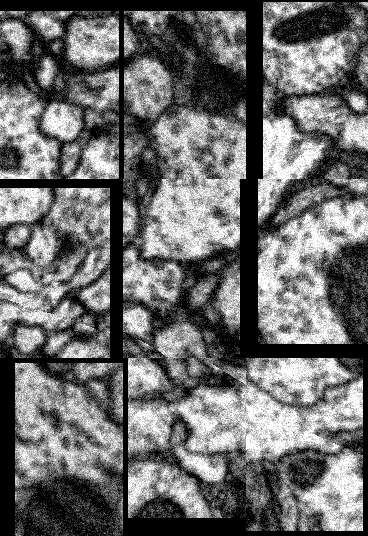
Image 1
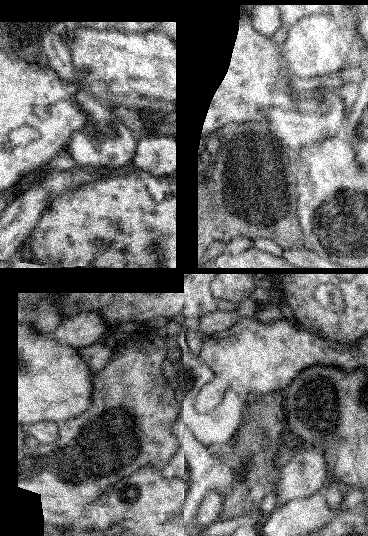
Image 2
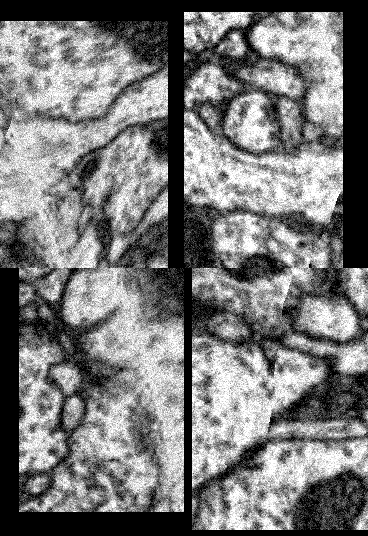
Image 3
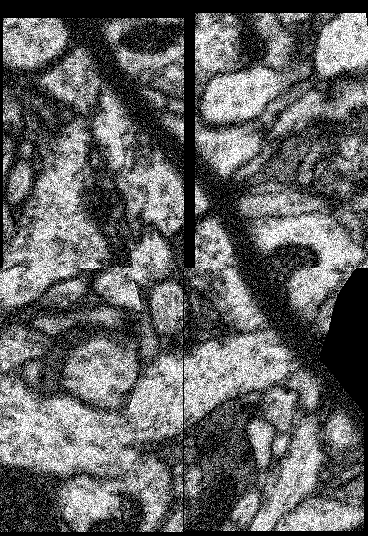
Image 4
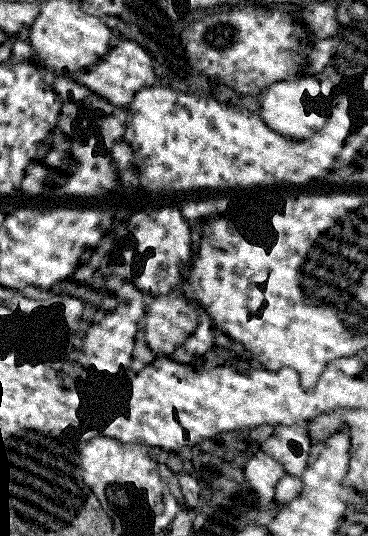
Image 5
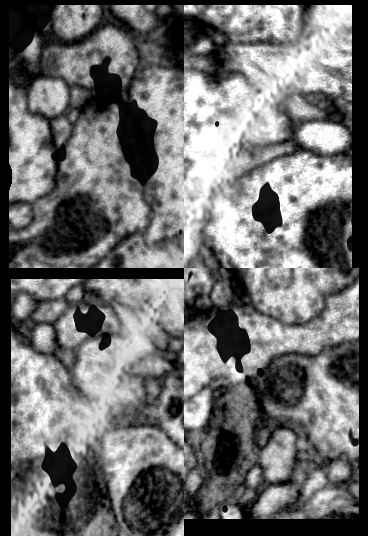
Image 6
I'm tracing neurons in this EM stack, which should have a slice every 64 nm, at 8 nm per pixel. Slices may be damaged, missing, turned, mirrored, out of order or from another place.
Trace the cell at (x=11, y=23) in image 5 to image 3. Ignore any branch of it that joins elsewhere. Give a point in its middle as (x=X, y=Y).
(x=51, y=286)

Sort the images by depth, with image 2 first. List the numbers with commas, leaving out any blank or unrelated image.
2, 6, 1, 3, 4, 5

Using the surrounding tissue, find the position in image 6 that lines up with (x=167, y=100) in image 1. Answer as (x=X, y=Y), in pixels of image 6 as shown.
(x=135, y=63)

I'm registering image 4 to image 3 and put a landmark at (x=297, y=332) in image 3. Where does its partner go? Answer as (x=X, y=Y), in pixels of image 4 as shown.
(x=212, y=113)

